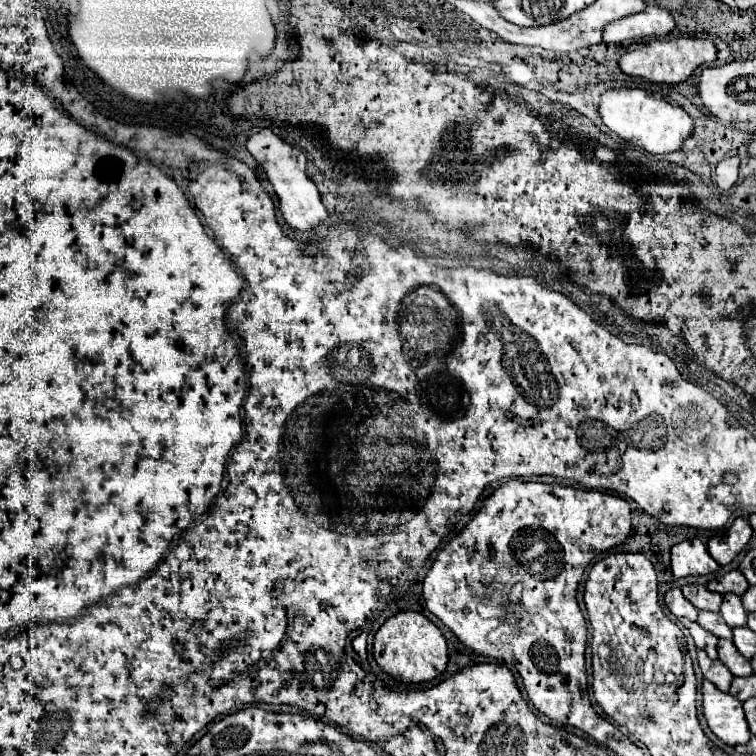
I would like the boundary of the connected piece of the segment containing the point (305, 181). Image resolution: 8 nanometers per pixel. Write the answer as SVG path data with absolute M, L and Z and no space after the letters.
M260 129L258 133L254 133L248 139L246 147L252 153L252 157L262 165L262 169L266 171L268 181L272 183L272 187L280 199L282 217L294 231L308 231L308 229L320 225L328 217L328 211L322 205L316 185L306 175L306 157L298 147L288 145L278 135L274 135L270 129Z

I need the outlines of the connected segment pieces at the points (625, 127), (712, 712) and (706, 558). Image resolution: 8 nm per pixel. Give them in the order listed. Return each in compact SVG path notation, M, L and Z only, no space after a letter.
M641 88L608 89L602 95L600 117L610 131L620 135L628 143L646 149L652 155L678 151L694 131L694 121L682 107L664 99L654 99L652 93Z
M710 681L702 685L702 711L708 721L710 731L722 739L726 745L746 743L752 733L748 729L742 703L734 699L730 693L718 691Z
M688 539L672 547L672 573L674 577L708 575L720 565L710 557L706 545L700 539Z

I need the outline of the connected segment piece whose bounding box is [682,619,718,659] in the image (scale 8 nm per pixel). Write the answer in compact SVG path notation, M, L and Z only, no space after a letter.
M682 619L682 623L684 623L684 627L690 631L696 647L698 647L698 649L704 649L710 659L716 659L716 643L718 643L718 639L714 639L714 635L710 635L706 629L702 629L702 627L700 627L698 623L694 623L694 621Z

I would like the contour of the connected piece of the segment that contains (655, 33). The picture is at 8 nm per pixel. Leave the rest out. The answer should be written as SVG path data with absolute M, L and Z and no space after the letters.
M646 7L644 11L608 23L604 27L604 43L622 43L628 39L642 37L664 37L672 31L674 19L668 11L660 7Z

